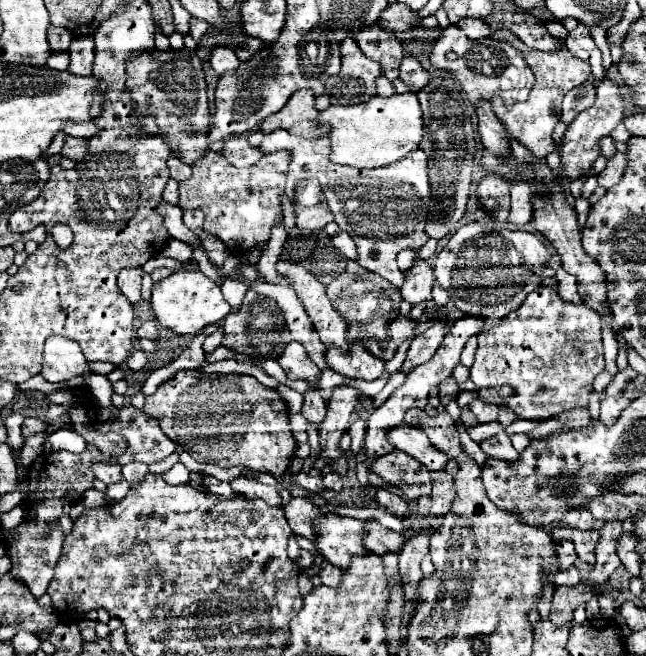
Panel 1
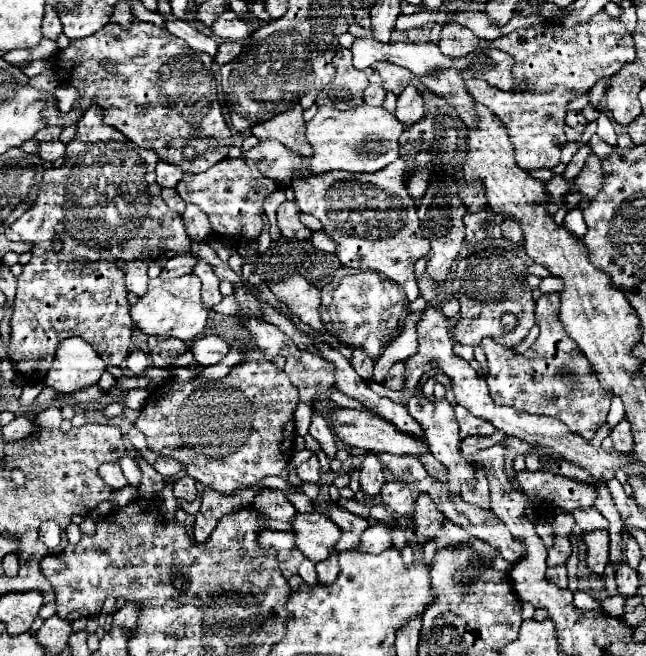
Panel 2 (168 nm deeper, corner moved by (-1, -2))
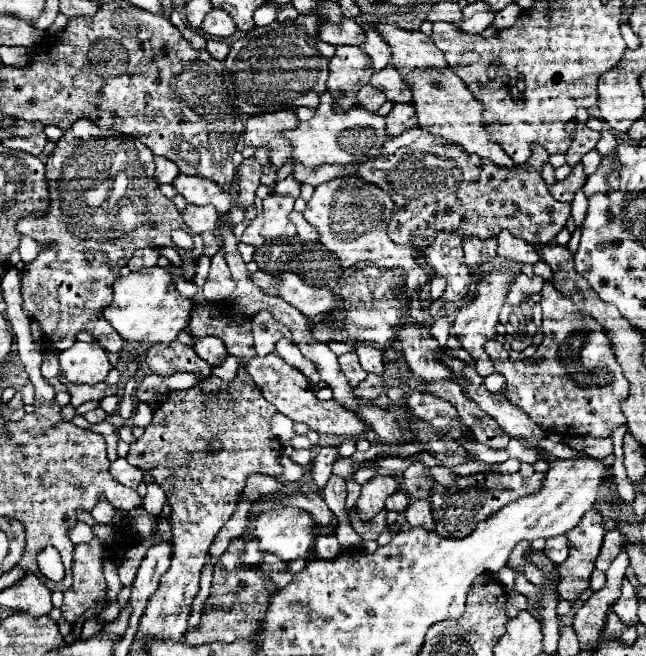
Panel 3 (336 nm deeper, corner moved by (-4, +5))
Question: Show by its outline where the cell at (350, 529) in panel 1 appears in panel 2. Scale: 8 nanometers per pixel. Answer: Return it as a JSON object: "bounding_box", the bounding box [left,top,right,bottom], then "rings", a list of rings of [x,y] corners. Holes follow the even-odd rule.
{"bounding_box":[291,512,341,562],"rings":[[[321,512],[297,514],[291,520],[291,528],[295,534],[295,548],[311,562],[327,560],[329,550],[341,538],[341,530]]]}

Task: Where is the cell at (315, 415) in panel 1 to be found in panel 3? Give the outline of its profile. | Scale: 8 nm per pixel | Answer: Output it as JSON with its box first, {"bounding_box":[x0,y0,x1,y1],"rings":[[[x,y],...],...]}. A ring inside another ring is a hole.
{"bounding_box":[312,445,338,489],"rings":[[[326,445],[326,447],[318,449],[318,455],[312,461],[312,479],[320,489],[326,485],[328,477],[332,475],[332,465],[334,465],[336,457],[338,457],[338,447]]]}

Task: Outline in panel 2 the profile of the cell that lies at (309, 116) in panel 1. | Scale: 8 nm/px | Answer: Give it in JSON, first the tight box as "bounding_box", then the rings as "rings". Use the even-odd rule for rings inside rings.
{"bounding_box":[251,104,311,156],"rings":[[[299,104],[267,122],[255,124],[251,128],[251,134],[259,140],[277,140],[299,156],[311,156],[311,146],[305,140],[303,108]]]}

